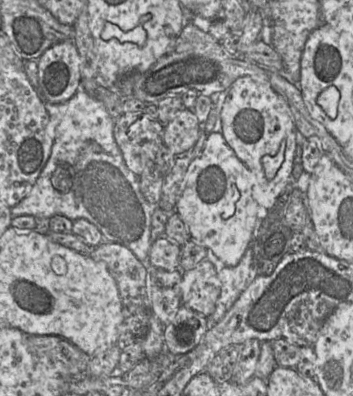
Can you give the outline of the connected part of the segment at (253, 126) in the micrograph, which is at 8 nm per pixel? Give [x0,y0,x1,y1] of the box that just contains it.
[220,76,297,210]

